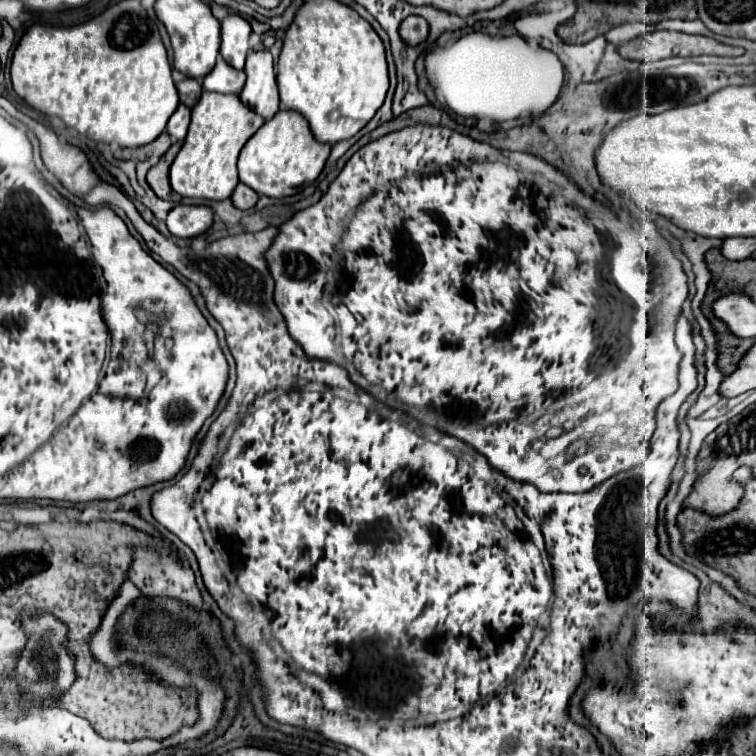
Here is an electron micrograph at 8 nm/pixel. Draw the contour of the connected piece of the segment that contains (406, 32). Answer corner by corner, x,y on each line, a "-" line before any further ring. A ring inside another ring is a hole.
411,15
409,19
403,19
403,21
401,21
399,35
401,35
401,39
403,39
405,45
417,47
417,45
421,45
421,43
427,41
429,25
427,25
427,21
425,21
423,17

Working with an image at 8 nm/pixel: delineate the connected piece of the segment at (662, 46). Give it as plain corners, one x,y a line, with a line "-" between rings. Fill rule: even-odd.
655,31
619,45
619,51
625,59
635,61
659,61
665,57
693,57
693,55
743,55
741,47
731,47
719,43
711,37
689,35
679,31

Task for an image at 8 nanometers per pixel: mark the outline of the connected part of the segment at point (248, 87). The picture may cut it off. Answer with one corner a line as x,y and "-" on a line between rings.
251,51
245,63
247,83
241,91
241,101
257,111
263,119
271,119
279,111
279,91
275,83
273,57
269,51

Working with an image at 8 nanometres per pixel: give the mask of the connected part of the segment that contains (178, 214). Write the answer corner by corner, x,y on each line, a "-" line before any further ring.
177,205
167,215
167,227
177,237
195,237
213,223
213,211
207,205

